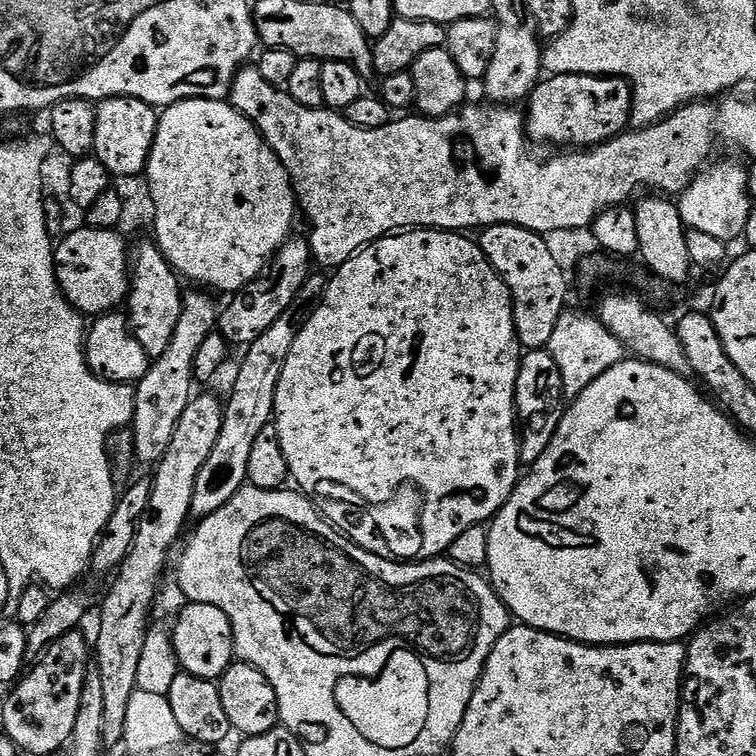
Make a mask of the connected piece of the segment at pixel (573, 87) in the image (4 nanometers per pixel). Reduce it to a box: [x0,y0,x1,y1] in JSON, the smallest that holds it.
[526,75,632,150]

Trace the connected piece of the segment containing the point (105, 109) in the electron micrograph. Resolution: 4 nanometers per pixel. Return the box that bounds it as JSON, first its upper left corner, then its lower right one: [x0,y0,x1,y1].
[92,96,157,177]

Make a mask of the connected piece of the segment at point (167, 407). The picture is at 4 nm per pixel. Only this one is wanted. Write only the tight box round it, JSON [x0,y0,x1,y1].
[130,291,218,466]

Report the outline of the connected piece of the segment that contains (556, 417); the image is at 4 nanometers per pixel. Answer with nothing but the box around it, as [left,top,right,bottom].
[516,350,566,466]

